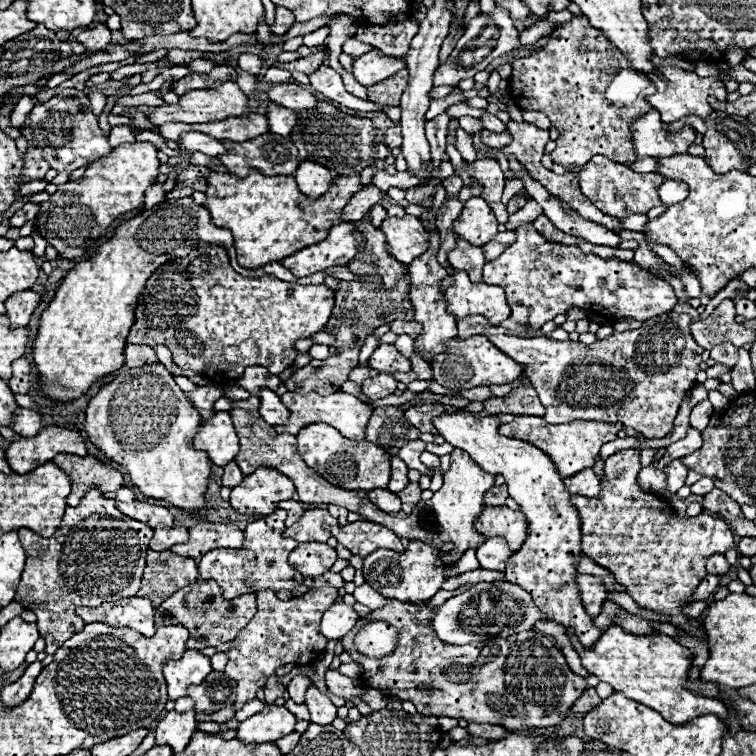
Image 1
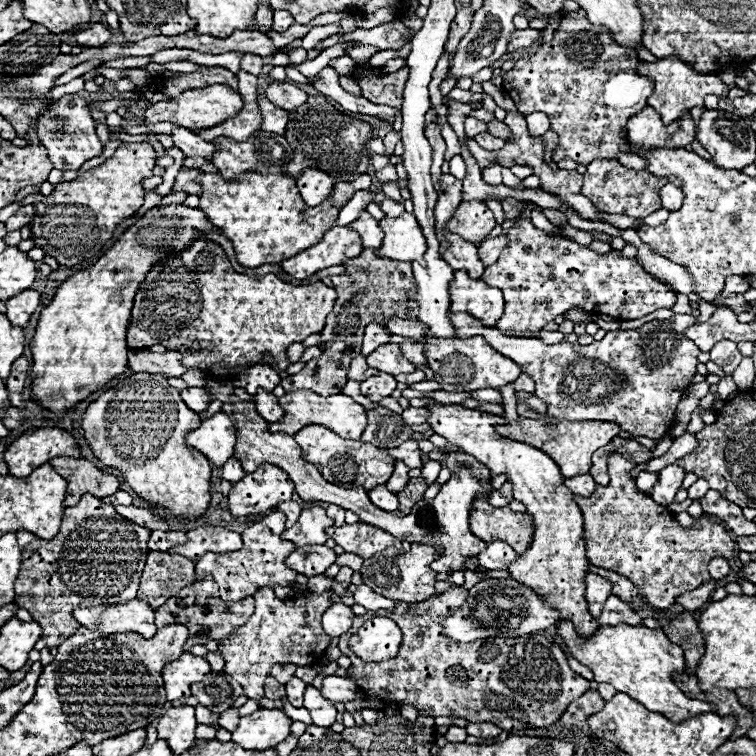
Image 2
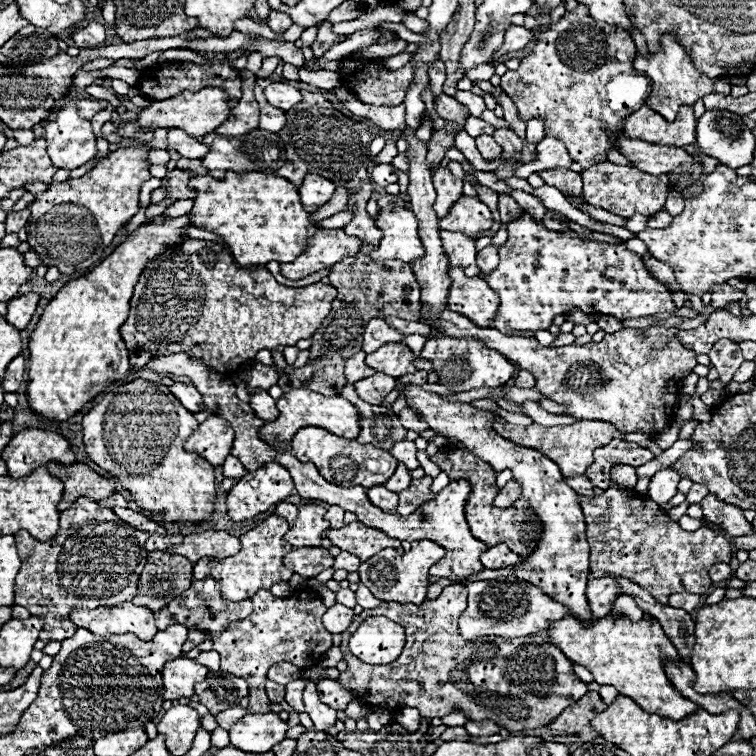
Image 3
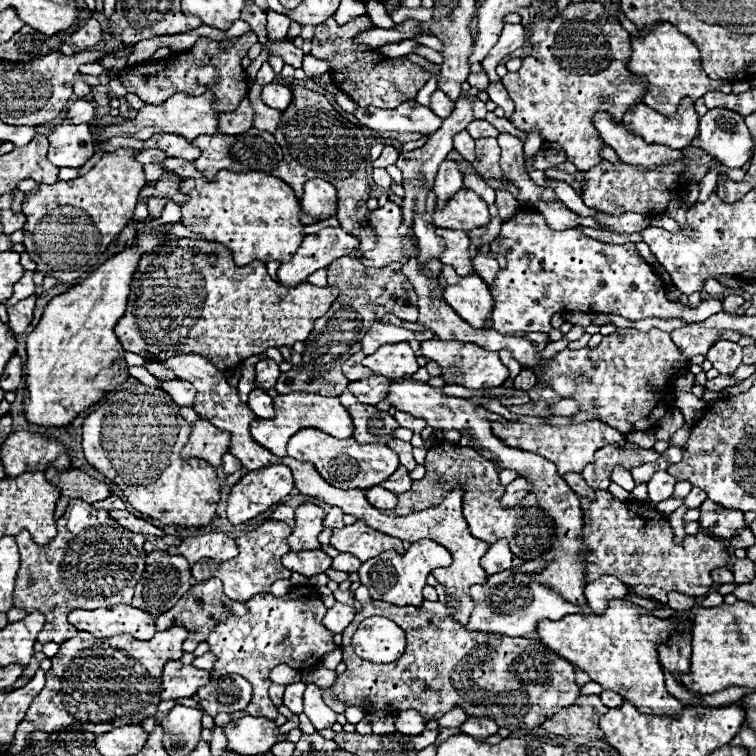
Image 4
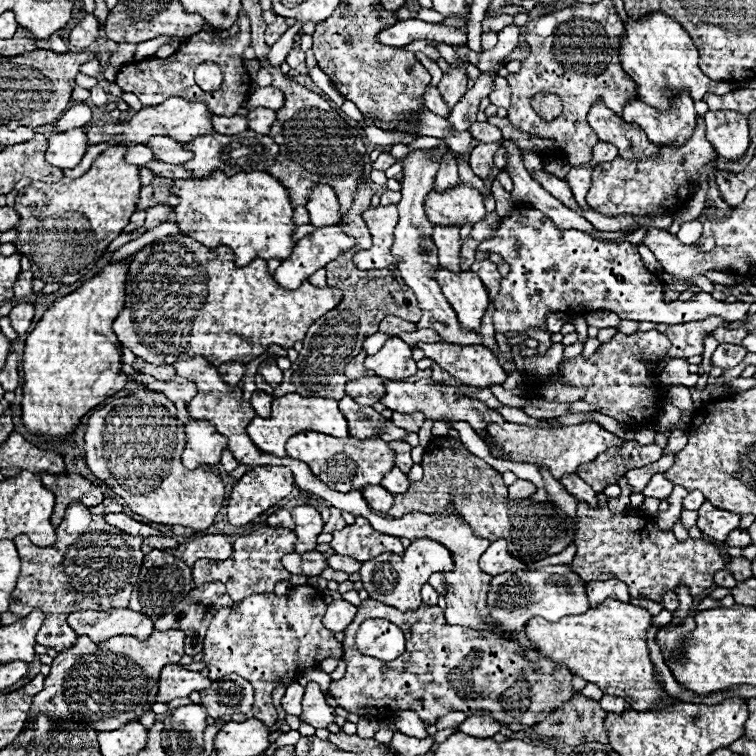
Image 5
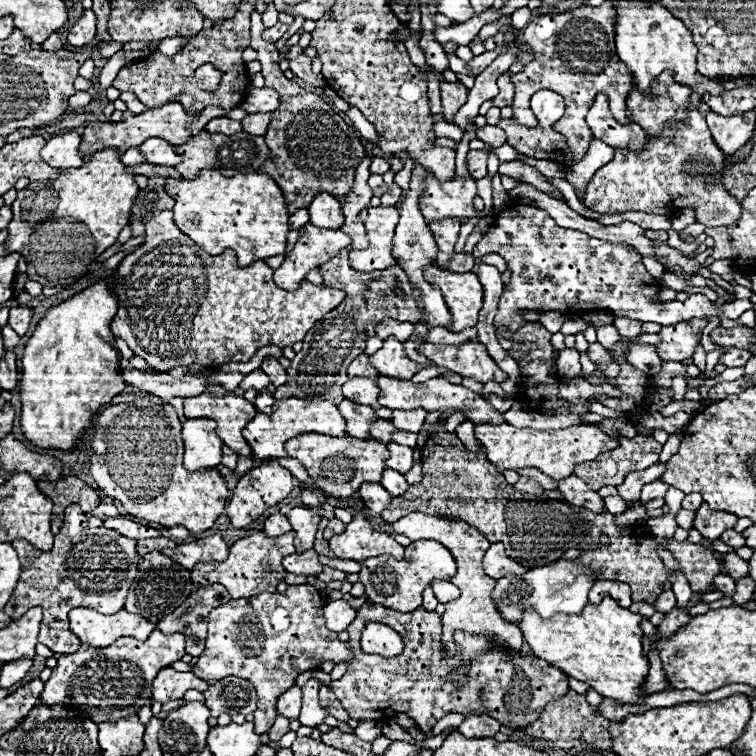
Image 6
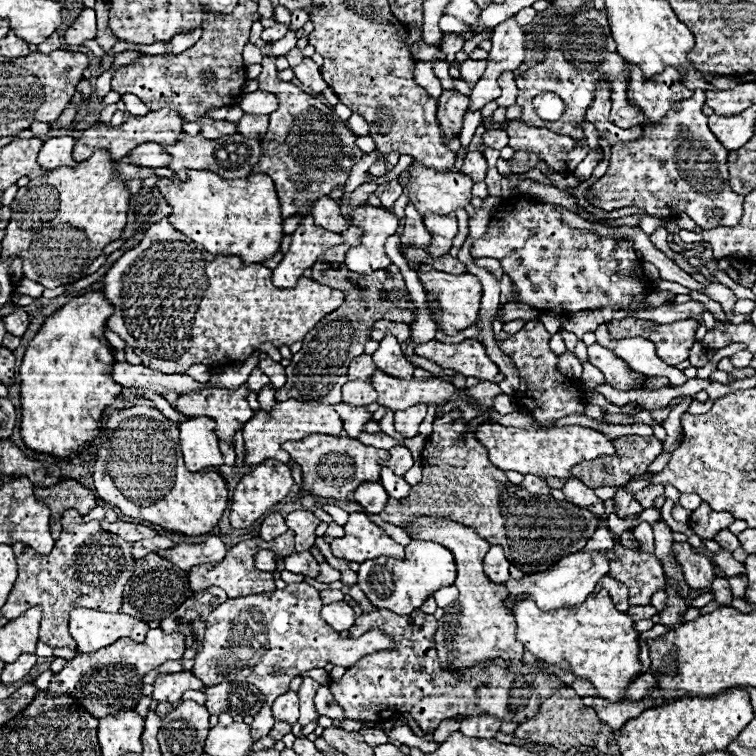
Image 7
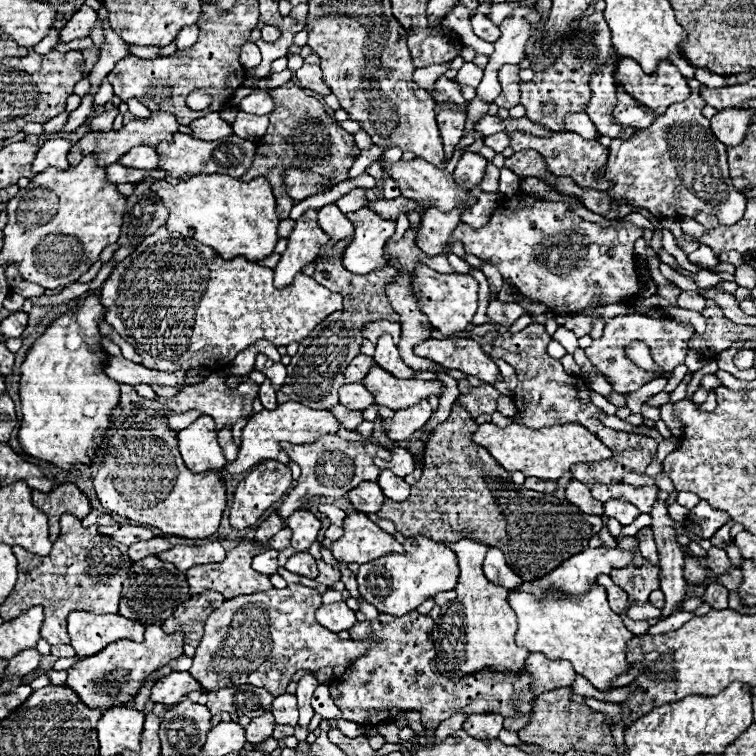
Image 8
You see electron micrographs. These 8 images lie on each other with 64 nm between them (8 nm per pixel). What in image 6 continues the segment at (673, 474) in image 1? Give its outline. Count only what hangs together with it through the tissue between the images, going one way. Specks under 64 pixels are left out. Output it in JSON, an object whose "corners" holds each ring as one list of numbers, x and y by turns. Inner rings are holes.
{"corners":[[654,480,654,482,650,482,650,484,646,484,644,488,642,488,642,494,640,494,640,500,642,502,648,502,648,500,652,500,652,498,664,498,666,496,666,492,668,492,668,484,664,484,662,480]]}

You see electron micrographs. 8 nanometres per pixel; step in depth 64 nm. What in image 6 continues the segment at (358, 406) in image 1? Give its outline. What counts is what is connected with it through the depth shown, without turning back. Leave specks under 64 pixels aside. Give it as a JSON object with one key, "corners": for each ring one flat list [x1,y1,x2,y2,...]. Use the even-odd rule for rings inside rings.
{"corners":[[296,396,284,398,284,400,276,400,272,406,272,414,256,414,254,420,250,420,250,424,244,428,244,436,250,444,250,448,254,448,254,458,256,460,266,460,266,458,286,458,286,450,284,450,284,442,290,438,296,438,304,432,318,432,318,434,328,434,328,436,346,436,346,420,340,416,336,404,328,402,328,400,302,400]]}

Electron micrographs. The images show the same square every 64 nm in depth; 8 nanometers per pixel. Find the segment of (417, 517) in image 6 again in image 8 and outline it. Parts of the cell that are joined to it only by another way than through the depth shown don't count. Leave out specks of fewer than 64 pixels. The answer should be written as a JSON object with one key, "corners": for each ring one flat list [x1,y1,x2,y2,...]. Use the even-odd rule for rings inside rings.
{"corners":[[460,538,458,542,446,542,446,546,458,556,460,576,456,586,456,600,446,604,442,610,442,622,434,626,432,640,436,648,436,668,440,674,450,678,462,678,462,674,476,672,478,668,494,670,512,670,524,666,528,650,514,644,516,634,516,616,508,606,508,590,492,584,482,574,482,560,488,546,476,542,474,538]]}

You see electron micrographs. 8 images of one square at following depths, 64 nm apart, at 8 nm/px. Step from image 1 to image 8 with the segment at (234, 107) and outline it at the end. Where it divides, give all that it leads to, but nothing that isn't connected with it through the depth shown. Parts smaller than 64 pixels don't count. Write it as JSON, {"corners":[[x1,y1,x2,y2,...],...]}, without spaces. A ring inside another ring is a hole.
{"corners":[[152,112,150,118,134,118,132,122,124,124,120,130,110,130,110,132,86,132,84,138,80,138,68,154,70,166,78,164,84,156,88,154,98,154,98,164,108,166,118,162,118,158,124,156,124,152,128,152,130,148,138,146,138,144,160,144,162,140,172,140,172,136,178,132,178,122,174,118,174,114,170,112]]}

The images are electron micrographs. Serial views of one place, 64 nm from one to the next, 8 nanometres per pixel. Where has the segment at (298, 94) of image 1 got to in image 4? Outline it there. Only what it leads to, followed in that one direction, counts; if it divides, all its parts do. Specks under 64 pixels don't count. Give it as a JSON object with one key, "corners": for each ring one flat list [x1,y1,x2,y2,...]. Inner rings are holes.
{"corners":[[266,84,262,90,262,100,276,110,286,110,292,102,292,92,290,88,282,86,282,84]]}

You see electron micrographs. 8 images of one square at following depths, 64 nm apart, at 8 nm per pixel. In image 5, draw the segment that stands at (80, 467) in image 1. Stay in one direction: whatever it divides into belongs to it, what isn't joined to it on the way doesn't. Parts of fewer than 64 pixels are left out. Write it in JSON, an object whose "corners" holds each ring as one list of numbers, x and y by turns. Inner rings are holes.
{"corners":[[42,474,42,482,46,484,46,488,52,488,52,492,56,494,56,506,54,506,54,514,52,514,52,524,58,526,62,522,64,510,68,508,68,504,72,500,80,500,82,504,96,506,104,500,104,494,100,490,100,486,92,484,90,480,86,480,80,474]]}

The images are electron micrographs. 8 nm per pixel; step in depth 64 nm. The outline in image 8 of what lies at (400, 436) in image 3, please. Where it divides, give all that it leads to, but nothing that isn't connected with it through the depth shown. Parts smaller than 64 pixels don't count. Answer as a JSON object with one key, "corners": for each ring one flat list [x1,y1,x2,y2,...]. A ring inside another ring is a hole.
{"corners":[[342,404,332,406,330,412,334,412,334,416,338,416,338,420,340,420,340,422,344,424,344,428,350,430,350,432,354,432,354,430,358,428,358,424,364,422,364,418,362,418,362,410,350,410,350,408,342,406]]}

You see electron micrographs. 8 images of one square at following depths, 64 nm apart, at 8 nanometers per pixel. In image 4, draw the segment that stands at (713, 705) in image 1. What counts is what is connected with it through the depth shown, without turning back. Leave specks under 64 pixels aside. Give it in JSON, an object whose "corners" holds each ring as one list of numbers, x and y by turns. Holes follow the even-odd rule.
{"corners":[[612,600,608,606,608,612,604,612,602,616,596,614,574,614,574,616,564,616,558,622,550,622,550,620,542,620,542,624,538,624,538,638,554,652,558,652,564,660,570,660,570,664,574,664,576,668,584,670,590,674,590,678,594,682,598,682,602,688,606,690,614,690,618,692,624,700,630,700,640,712,644,714,662,714,662,716,676,716,684,712,684,702,680,702,678,698,670,696,664,684,664,672,658,664,658,646,668,642,670,631,678,622,689,617,690,611,677,612,672,620,660,620,656,616,652,616,648,610,642,610,630,602,624,600]]}

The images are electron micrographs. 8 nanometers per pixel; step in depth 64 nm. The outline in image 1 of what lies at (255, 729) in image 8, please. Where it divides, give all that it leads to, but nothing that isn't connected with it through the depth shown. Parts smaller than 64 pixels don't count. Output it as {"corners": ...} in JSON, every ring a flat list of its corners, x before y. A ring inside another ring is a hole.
{"corners":[[324,586,318,590,308,590,300,598,278,600,276,592,264,590,256,594,258,610,254,618,238,632,232,640,232,648,226,652,230,662,226,666,226,674,236,680,236,702,234,708,242,708,246,702,256,698,256,690,263,688,266,680,276,674,276,668,294,662,298,666,314,664,326,648,326,638,320,634,320,618,326,608,330,608,338,598,338,588],[372,622,365,625,354,639,358,652,367,656,386,656,394,650,396,632,384,622]]}

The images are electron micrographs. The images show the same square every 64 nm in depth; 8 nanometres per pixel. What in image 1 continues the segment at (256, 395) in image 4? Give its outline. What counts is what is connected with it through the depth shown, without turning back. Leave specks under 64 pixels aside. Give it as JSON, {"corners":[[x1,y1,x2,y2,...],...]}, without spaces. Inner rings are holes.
{"corners":[[268,388,260,390,260,414,270,426,286,424,286,418,290,418,290,410,282,404,280,396]]}

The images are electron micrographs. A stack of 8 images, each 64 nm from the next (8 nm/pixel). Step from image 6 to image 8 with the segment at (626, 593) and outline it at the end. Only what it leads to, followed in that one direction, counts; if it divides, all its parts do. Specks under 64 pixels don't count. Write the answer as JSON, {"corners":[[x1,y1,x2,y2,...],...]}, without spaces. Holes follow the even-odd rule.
{"corners":[[598,576,596,580,600,586,606,588,606,594,608,594,608,600,610,600,610,608,614,608,614,612,622,614,626,604,628,604,628,594,610,580,610,576]]}

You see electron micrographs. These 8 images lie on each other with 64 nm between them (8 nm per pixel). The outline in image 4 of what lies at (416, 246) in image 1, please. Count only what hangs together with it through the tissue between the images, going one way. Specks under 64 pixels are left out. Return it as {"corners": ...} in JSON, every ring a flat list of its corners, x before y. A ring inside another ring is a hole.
{"corners":[[386,202,382,208,376,208,366,214,370,226,376,230,376,248,362,254,364,266,382,268,390,262,406,262,412,256,418,256,418,248,410,236,398,234,398,228,404,222,402,210,394,202]]}

